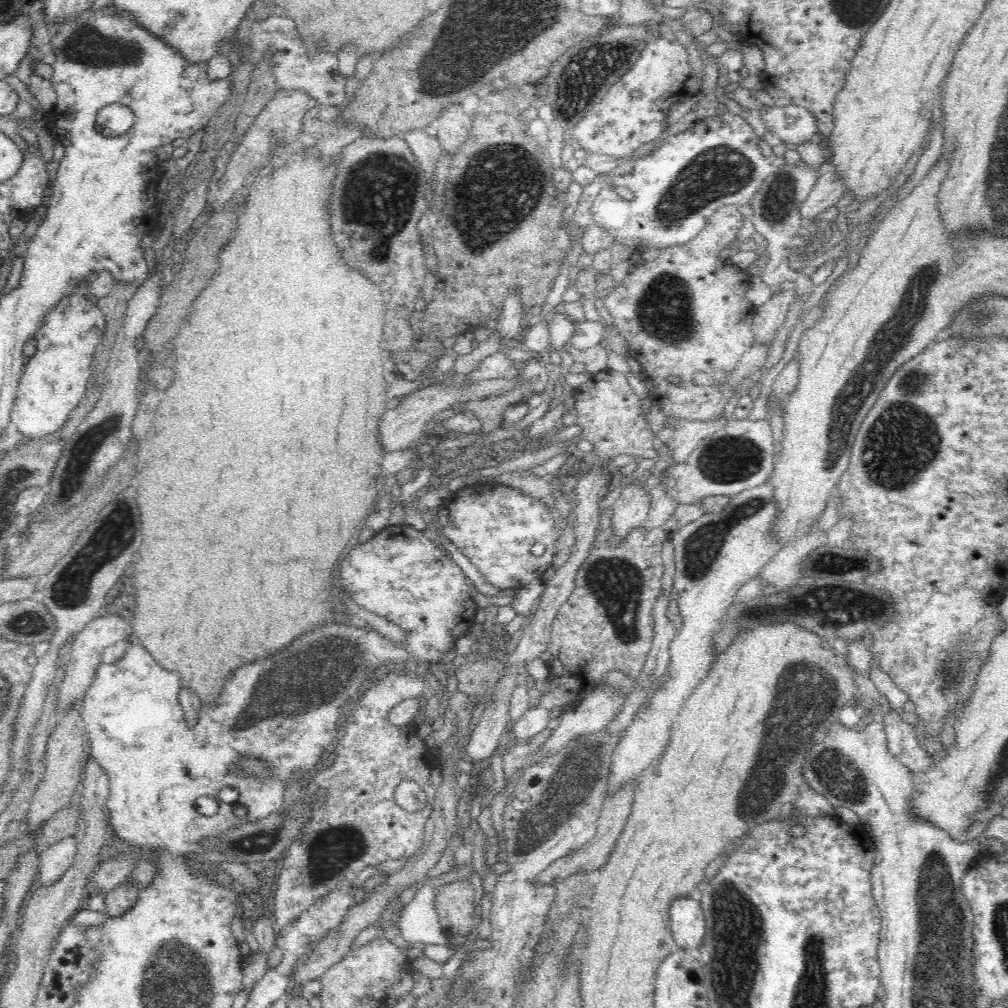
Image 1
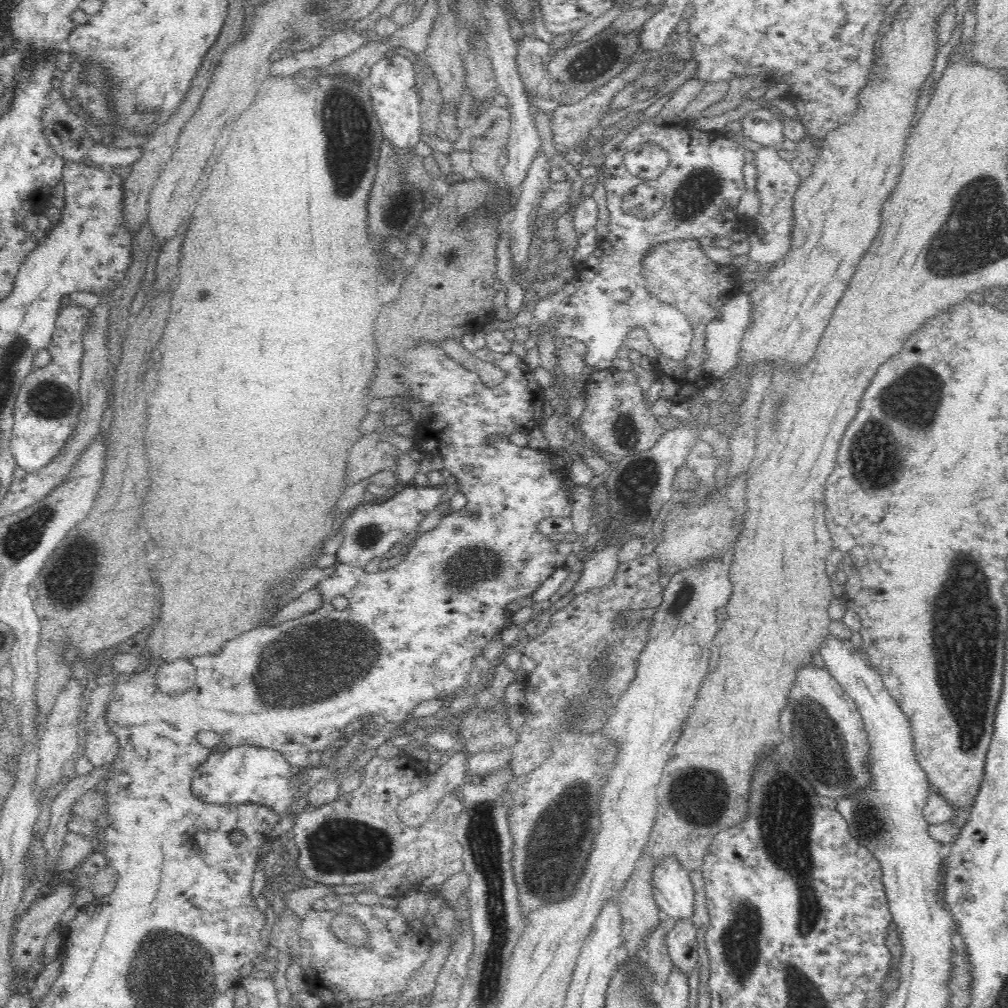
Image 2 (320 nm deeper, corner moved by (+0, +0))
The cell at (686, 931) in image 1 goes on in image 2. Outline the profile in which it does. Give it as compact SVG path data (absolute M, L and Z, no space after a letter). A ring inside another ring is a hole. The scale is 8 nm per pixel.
M666 856L653 870L653 895L659 908L671 918L692 918L694 889L688 870L674 856Z

